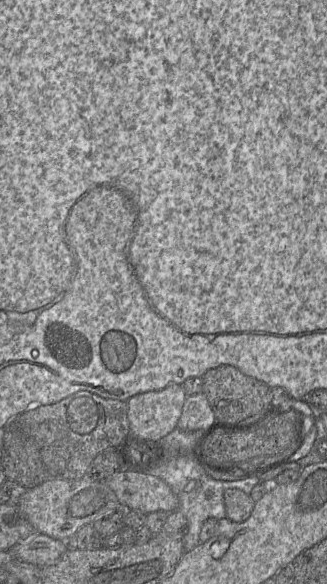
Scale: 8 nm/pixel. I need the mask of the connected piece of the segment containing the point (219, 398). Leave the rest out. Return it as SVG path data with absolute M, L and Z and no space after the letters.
M221 365L208 370L203 376L203 392L218 423L237 424L252 422L260 417L271 404L272 388L251 376L243 374L232 365Z

